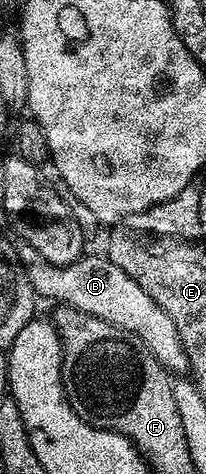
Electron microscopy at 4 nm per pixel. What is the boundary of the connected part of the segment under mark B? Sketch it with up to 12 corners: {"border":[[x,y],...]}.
{"border":[[109,257],[18,261],[41,300],[139,337],[171,374],[189,370],[176,323]]}

